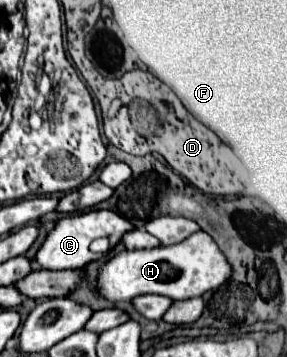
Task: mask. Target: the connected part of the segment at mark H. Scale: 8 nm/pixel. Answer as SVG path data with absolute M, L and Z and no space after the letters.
M200 230L180 244L118 252L98 268L94 292L108 302L128 302L140 294L160 294L172 300L186 300L218 288L230 278L230 272L232 268L216 242Z

